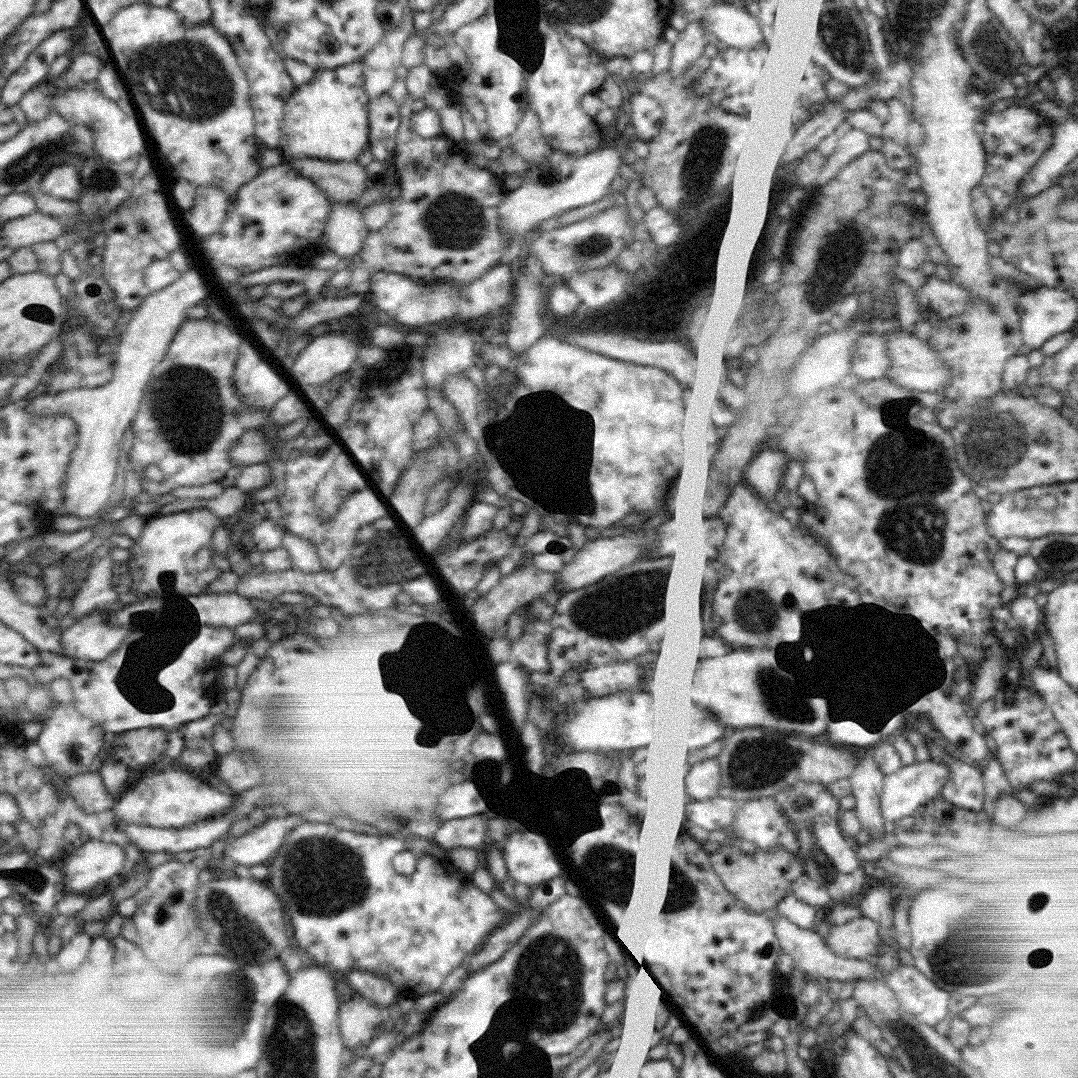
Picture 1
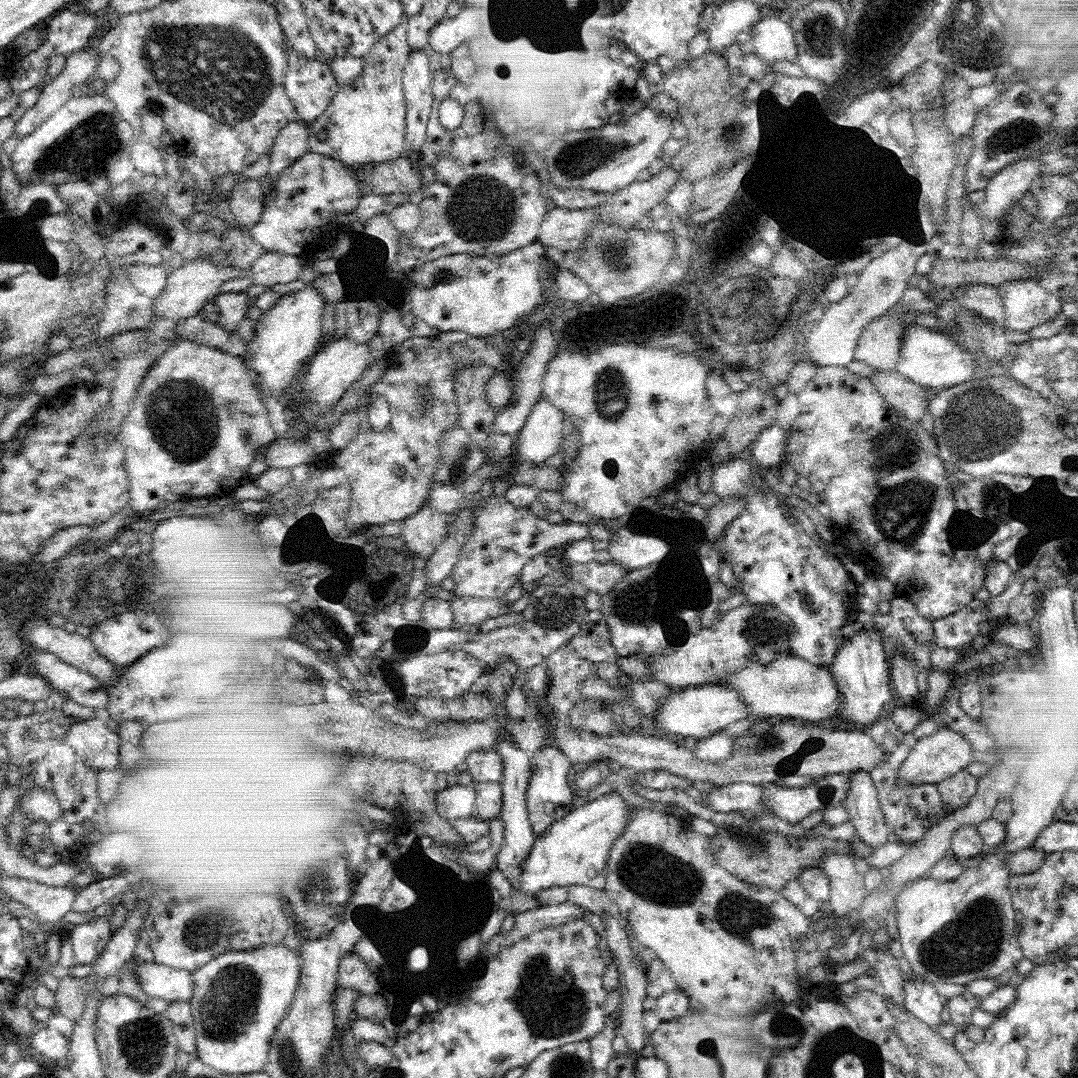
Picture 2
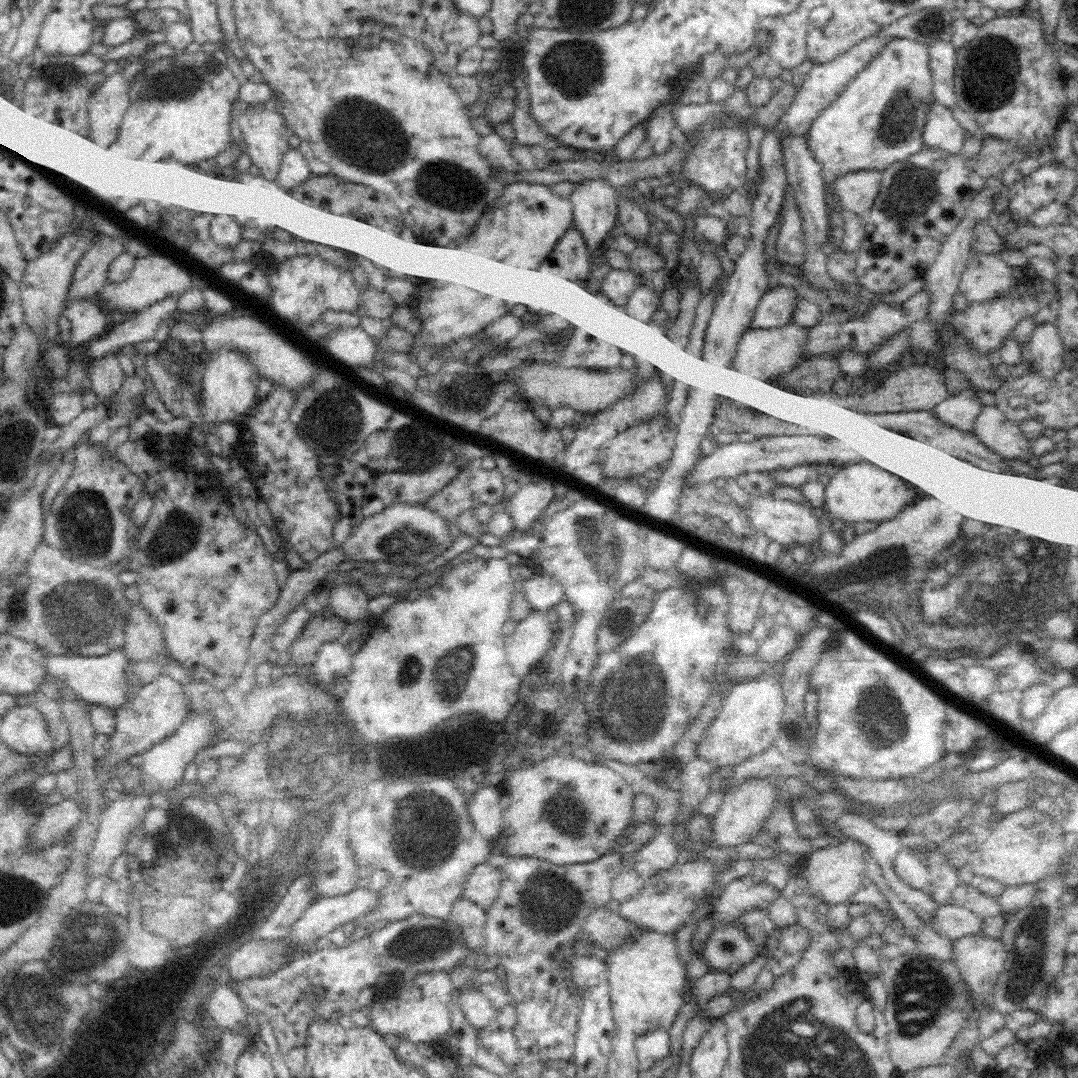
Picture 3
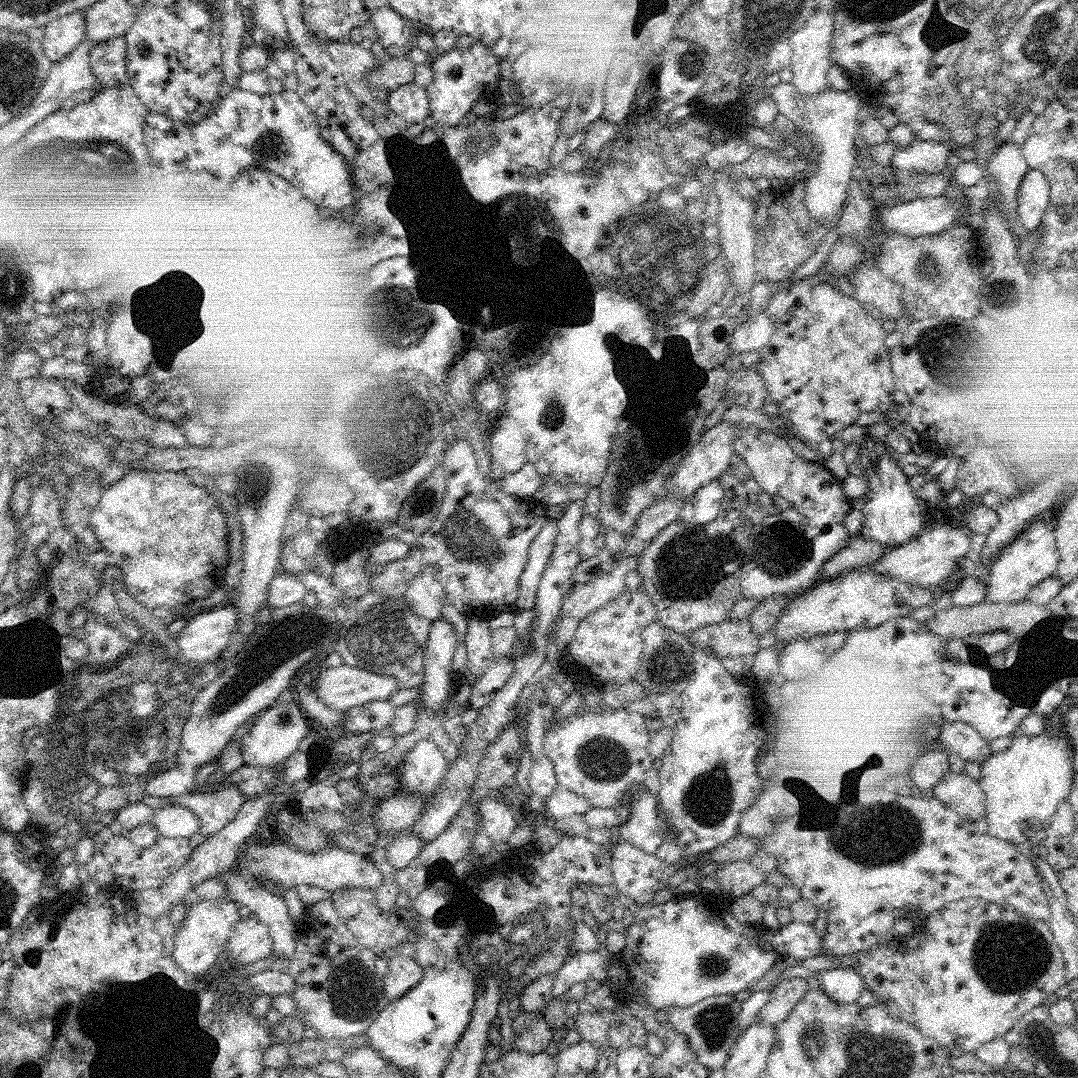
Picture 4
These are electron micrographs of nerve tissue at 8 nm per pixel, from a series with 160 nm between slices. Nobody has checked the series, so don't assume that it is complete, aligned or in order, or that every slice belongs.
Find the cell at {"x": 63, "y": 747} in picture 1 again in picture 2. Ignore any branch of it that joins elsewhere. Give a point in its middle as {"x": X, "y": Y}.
{"x": 94, "y": 742}

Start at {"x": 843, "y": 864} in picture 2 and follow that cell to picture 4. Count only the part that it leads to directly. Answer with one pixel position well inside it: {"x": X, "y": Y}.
{"x": 964, "y": 794}

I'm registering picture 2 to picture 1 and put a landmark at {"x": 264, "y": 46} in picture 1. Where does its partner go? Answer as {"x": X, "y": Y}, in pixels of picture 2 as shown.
{"x": 296, "y": 41}

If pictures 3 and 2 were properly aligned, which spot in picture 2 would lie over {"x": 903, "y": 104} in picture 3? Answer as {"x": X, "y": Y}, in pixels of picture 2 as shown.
{"x": 231, "y": 1004}

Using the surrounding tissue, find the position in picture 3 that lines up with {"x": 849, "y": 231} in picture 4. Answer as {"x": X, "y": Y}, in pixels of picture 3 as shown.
{"x": 126, "y": 694}

